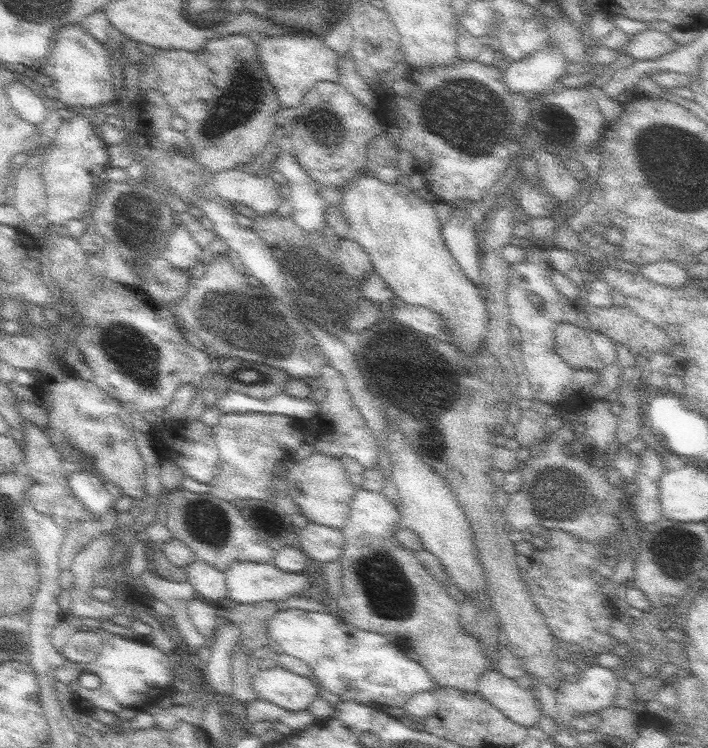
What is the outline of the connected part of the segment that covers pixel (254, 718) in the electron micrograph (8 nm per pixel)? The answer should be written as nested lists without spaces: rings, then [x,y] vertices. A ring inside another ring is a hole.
[[[263,698],[253,700],[251,704],[245,704],[245,714],[247,714],[247,726],[251,726],[253,722],[283,722],[291,732],[301,732],[305,728],[309,728],[311,724],[315,724],[315,718],[311,714],[311,710],[303,710],[303,712],[289,712],[283,710]]]

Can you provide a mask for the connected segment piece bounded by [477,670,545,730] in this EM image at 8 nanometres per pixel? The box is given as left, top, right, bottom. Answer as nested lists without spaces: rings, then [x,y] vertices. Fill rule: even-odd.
[[[485,670],[479,676],[477,694],[495,706],[505,718],[525,728],[535,728],[545,718],[545,704],[531,688],[517,686],[517,680],[505,678],[499,672]]]

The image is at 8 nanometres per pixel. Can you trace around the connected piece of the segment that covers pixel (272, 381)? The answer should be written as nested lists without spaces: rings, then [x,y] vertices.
[[[215,358],[215,378],[227,378],[227,390],[251,396],[255,400],[269,400],[285,390],[291,376],[269,364],[247,362],[243,358]]]

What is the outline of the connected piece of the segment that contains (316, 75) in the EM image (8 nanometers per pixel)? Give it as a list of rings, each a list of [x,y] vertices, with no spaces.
[[[273,36],[259,44],[259,58],[263,64],[263,72],[273,86],[281,110],[285,108],[299,108],[303,96],[319,82],[327,82],[337,86],[337,64],[341,56],[331,50],[321,36]]]

